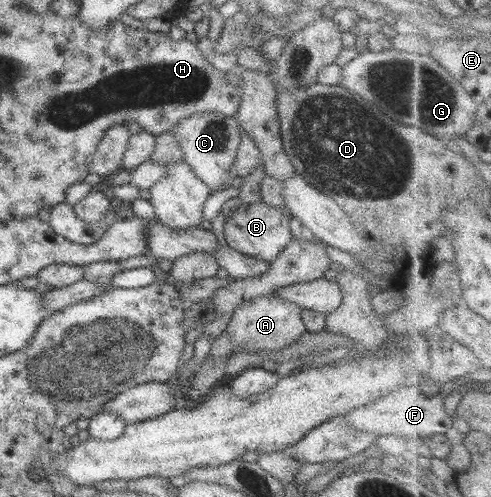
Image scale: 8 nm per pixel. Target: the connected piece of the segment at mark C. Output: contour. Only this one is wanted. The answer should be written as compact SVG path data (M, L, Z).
M203 112L183 118L172 132L180 146L182 160L211 191L226 186L225 183L234 178L230 170L242 137L239 122L235 117L224 117L222 113L216 112Z

